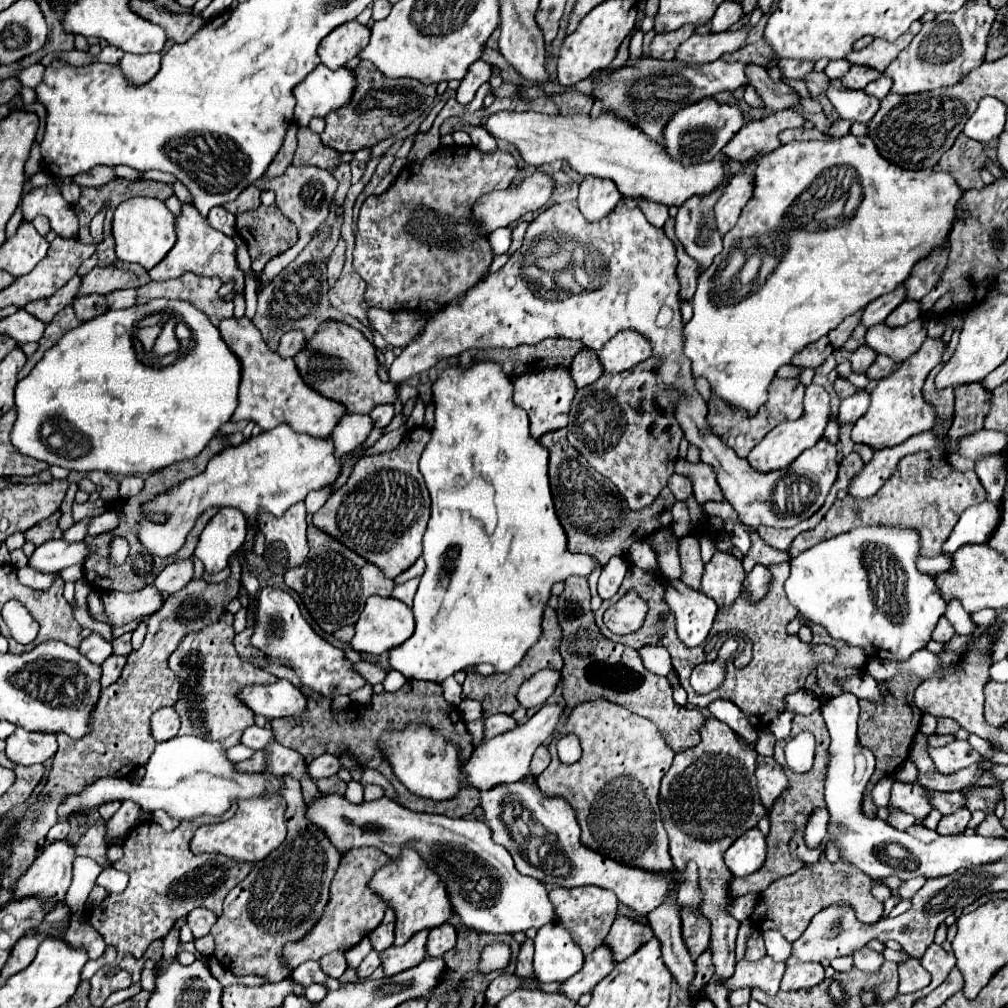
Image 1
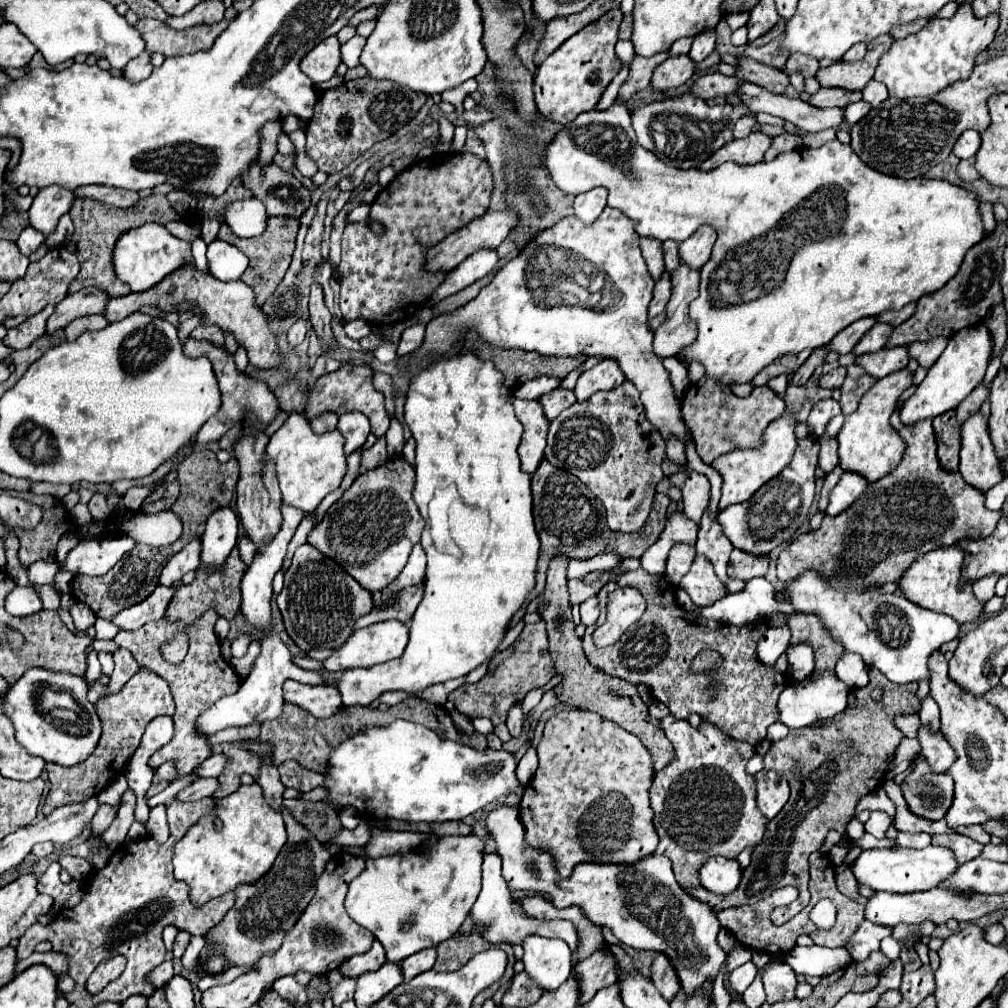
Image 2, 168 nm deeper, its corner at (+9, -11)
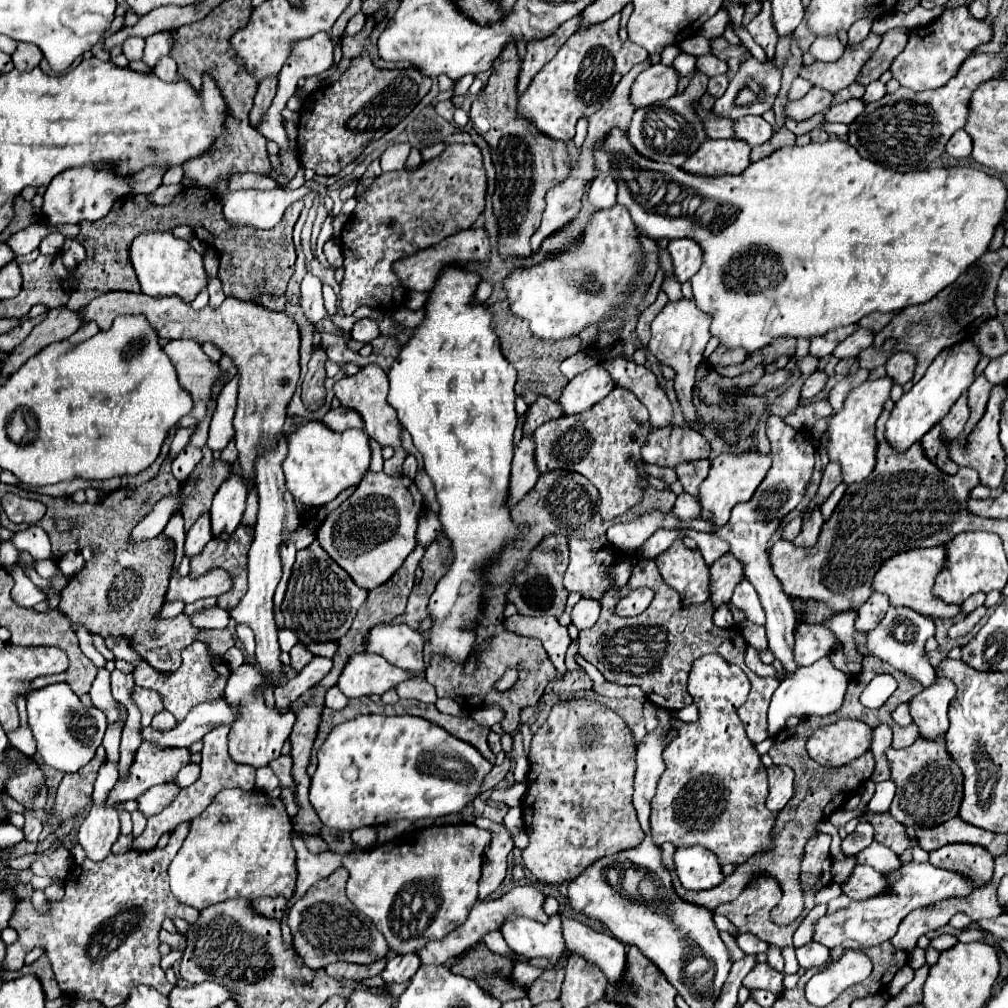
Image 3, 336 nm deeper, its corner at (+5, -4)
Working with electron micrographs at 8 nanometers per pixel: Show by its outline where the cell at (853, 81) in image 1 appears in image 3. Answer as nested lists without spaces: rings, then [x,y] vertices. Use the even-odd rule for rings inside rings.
[[[812,87],[802,99],[788,103],[786,113],[788,113],[788,117],[802,121],[802,119],[808,119],[808,117],[812,117],[812,115],[822,113],[824,109],[828,109],[830,103],[832,103],[832,99],[834,99],[834,93],[826,93],[824,89]]]

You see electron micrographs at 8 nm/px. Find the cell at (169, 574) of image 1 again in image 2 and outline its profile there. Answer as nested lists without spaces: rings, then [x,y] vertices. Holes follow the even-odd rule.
[[[194,538],[192,542],[188,542],[178,554],[174,554],[170,558],[170,562],[166,564],[166,568],[162,570],[160,576],[160,584],[164,586],[172,586],[174,582],[178,582],[186,572],[190,570],[198,570],[200,566],[200,538]]]

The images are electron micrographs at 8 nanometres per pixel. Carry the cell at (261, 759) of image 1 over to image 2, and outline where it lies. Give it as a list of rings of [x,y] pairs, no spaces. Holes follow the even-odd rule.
[[[198,778],[194,780],[190,786],[186,786],[184,790],[180,790],[174,800],[182,800],[182,802],[194,802],[198,798],[206,798],[210,794],[214,794],[214,790],[218,790],[218,780],[216,778]]]

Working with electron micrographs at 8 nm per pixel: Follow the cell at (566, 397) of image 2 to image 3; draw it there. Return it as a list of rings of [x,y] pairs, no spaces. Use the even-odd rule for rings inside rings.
[[[538,397],[538,401],[528,409],[524,433],[534,433],[542,423],[558,417],[562,417],[562,405],[558,405],[558,401],[550,401],[550,397]]]

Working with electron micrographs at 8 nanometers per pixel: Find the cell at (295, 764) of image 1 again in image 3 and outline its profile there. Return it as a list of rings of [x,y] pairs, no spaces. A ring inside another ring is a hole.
[[[220,725],[216,727],[214,731],[210,731],[206,737],[204,737],[204,749],[202,749],[202,775],[198,777],[198,781],[190,787],[188,791],[182,789],[182,793],[160,813],[166,815],[166,821],[162,825],[170,827],[172,825],[172,831],[176,829],[178,823],[182,821],[192,821],[194,817],[198,817],[208,805],[210,801],[226,787],[238,787],[238,789],[254,789],[254,767],[252,765],[238,765],[236,761],[230,761],[230,755],[228,755],[228,737],[230,731],[229,725]]]

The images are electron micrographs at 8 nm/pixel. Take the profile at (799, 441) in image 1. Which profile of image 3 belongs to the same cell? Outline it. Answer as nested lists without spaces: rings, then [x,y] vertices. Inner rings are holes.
[[[756,449],[746,451],[746,453],[722,453],[712,461],[708,477],[700,485],[700,507],[702,507],[702,519],[708,519],[710,515],[714,517],[716,527],[724,525],[730,519],[730,511],[736,503],[748,501],[762,479],[766,477],[768,469],[772,467],[772,455],[770,453],[760,453]]]

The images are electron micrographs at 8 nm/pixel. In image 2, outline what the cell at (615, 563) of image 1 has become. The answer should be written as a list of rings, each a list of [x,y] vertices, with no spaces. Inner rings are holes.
[[[596,596],[580,604],[580,622],[582,622],[584,626],[596,624],[598,616],[600,616],[600,608],[598,608],[598,598],[596,598]]]

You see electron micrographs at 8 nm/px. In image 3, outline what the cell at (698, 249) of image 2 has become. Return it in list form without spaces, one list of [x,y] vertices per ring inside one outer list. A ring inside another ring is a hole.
[[[682,237],[682,239],[672,239],[668,243],[668,251],[674,261],[674,273],[680,283],[688,281],[694,273],[698,273],[702,265],[702,249],[694,239]]]

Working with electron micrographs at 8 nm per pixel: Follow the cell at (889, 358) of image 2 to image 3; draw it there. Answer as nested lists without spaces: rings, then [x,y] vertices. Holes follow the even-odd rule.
[[[898,351],[898,353],[888,357],[886,371],[898,385],[904,385],[904,383],[908,383],[912,379],[914,365],[916,365],[916,361],[908,351]]]

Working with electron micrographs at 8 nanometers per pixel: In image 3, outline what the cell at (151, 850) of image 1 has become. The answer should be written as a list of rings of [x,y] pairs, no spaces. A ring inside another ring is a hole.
[[[184,821],[170,833],[170,843],[164,849],[150,849],[150,851],[136,851],[130,849],[126,853],[110,855],[104,861],[96,863],[90,861],[80,845],[74,845],[72,857],[74,857],[74,867],[70,875],[66,877],[66,895],[62,901],[52,903],[52,909],[48,915],[40,915],[30,899],[22,899],[18,903],[18,909],[14,917],[10,919],[10,927],[18,931],[18,941],[8,947],[6,959],[4,959],[4,969],[14,971],[24,967],[24,957],[28,951],[34,947],[44,947],[46,955],[52,963],[56,981],[62,989],[62,993],[70,999],[98,999],[106,1007],[114,1007],[122,1003],[130,991],[138,985],[150,985],[158,989],[162,995],[168,995],[172,985],[166,981],[166,975],[160,967],[160,939],[158,933],[162,929],[162,921],[166,917],[182,917],[188,919],[188,923],[194,923],[200,917],[200,911],[188,905],[182,905],[170,891],[168,887],[168,865],[182,847],[186,835],[188,835],[190,823]]]

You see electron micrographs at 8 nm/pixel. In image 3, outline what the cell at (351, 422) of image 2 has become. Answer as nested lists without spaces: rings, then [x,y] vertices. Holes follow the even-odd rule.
[[[346,407],[330,409],[330,411],[322,417],[322,423],[324,423],[326,427],[330,427],[332,431],[362,429],[362,417],[358,417],[358,413],[354,413],[354,409],[346,409]]]

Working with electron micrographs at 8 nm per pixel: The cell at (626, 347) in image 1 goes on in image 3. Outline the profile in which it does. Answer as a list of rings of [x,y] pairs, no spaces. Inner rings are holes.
[[[596,363],[588,367],[584,373],[576,375],[562,391],[560,405],[564,409],[564,415],[570,413],[582,413],[584,409],[590,409],[594,403],[604,399],[612,389],[614,381],[610,381],[610,373],[602,369],[602,363]]]

